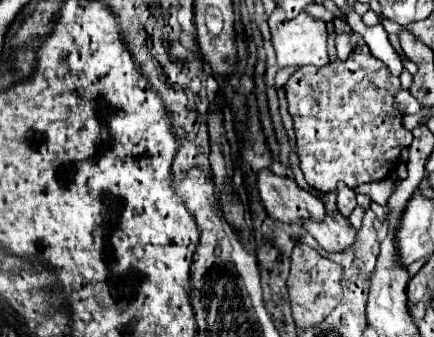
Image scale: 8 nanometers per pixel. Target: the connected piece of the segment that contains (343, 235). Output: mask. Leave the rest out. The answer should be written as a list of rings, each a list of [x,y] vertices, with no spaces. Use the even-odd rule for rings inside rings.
[[[337,209],[333,215],[325,215],[323,221],[305,219],[303,227],[317,239],[317,243],[325,251],[341,251],[341,249],[349,247],[357,233],[353,229],[353,225],[349,223],[349,219],[345,219]]]

